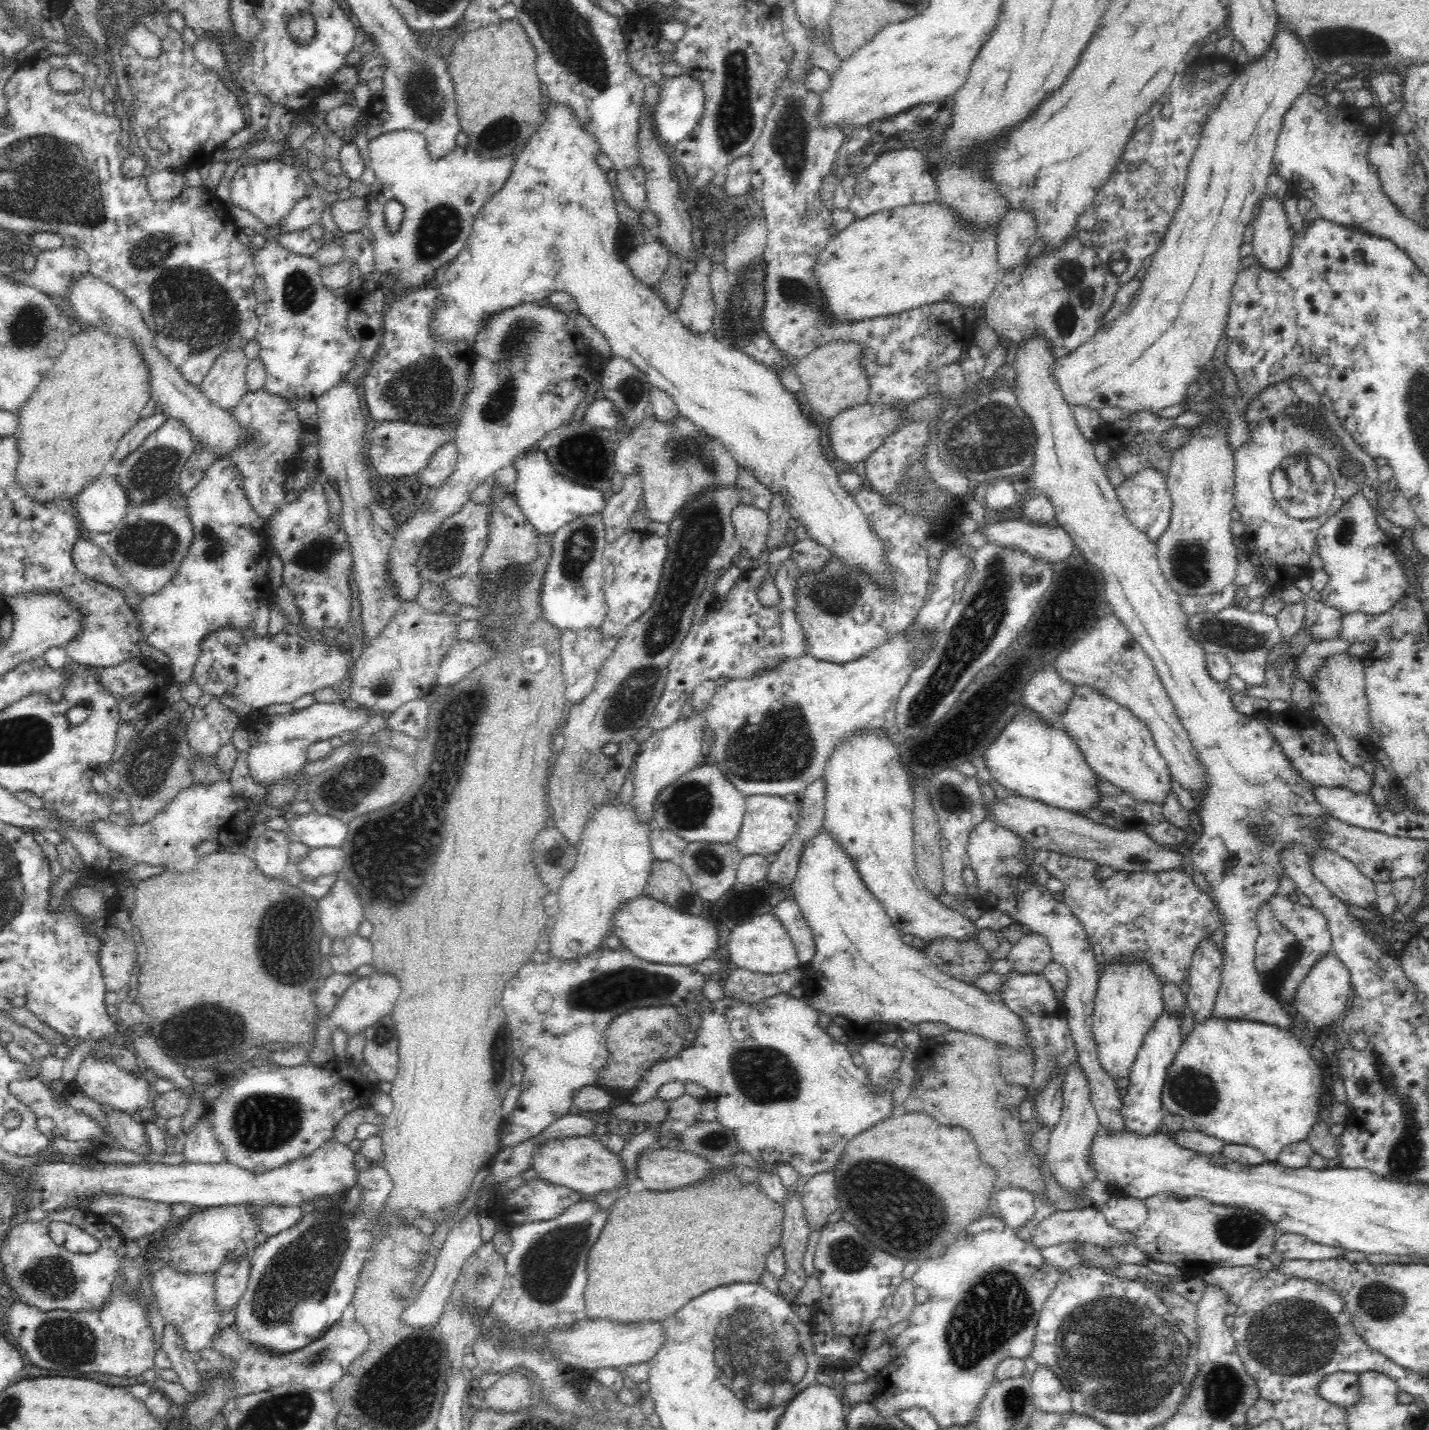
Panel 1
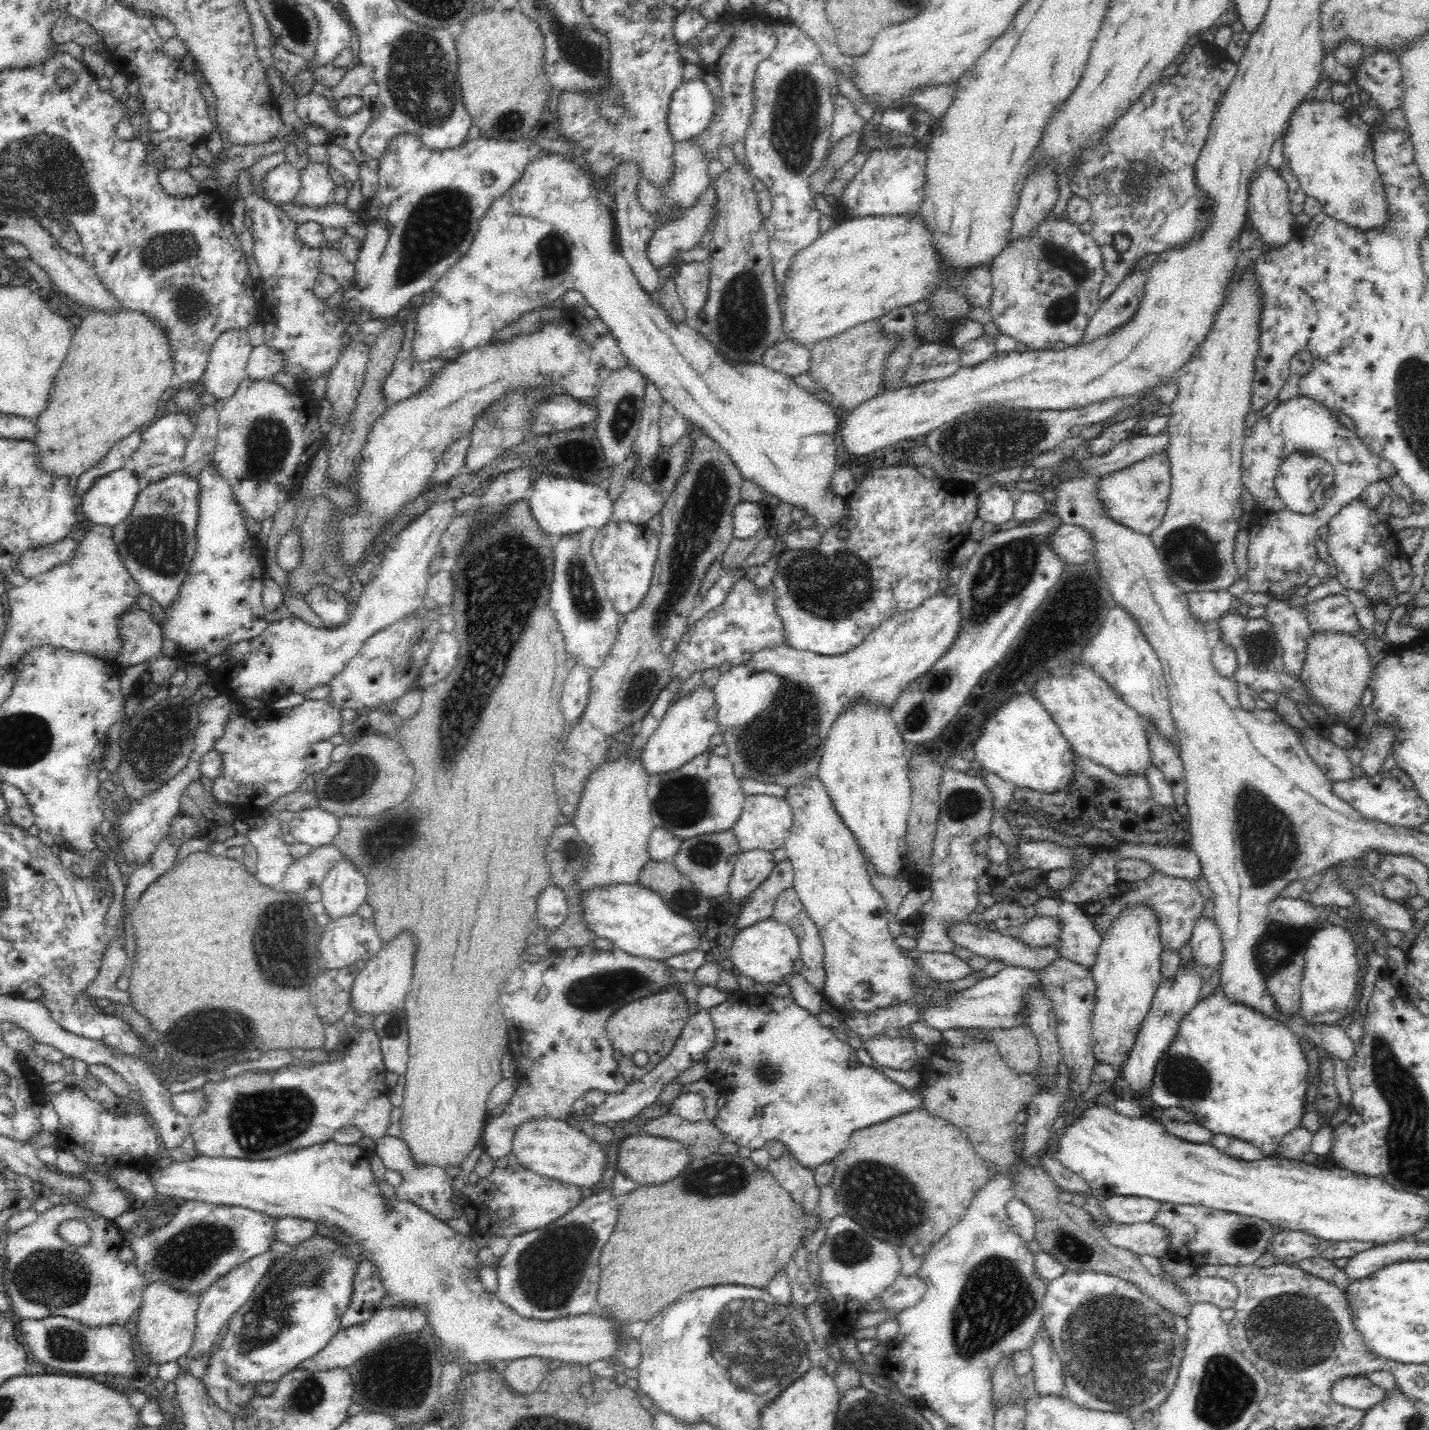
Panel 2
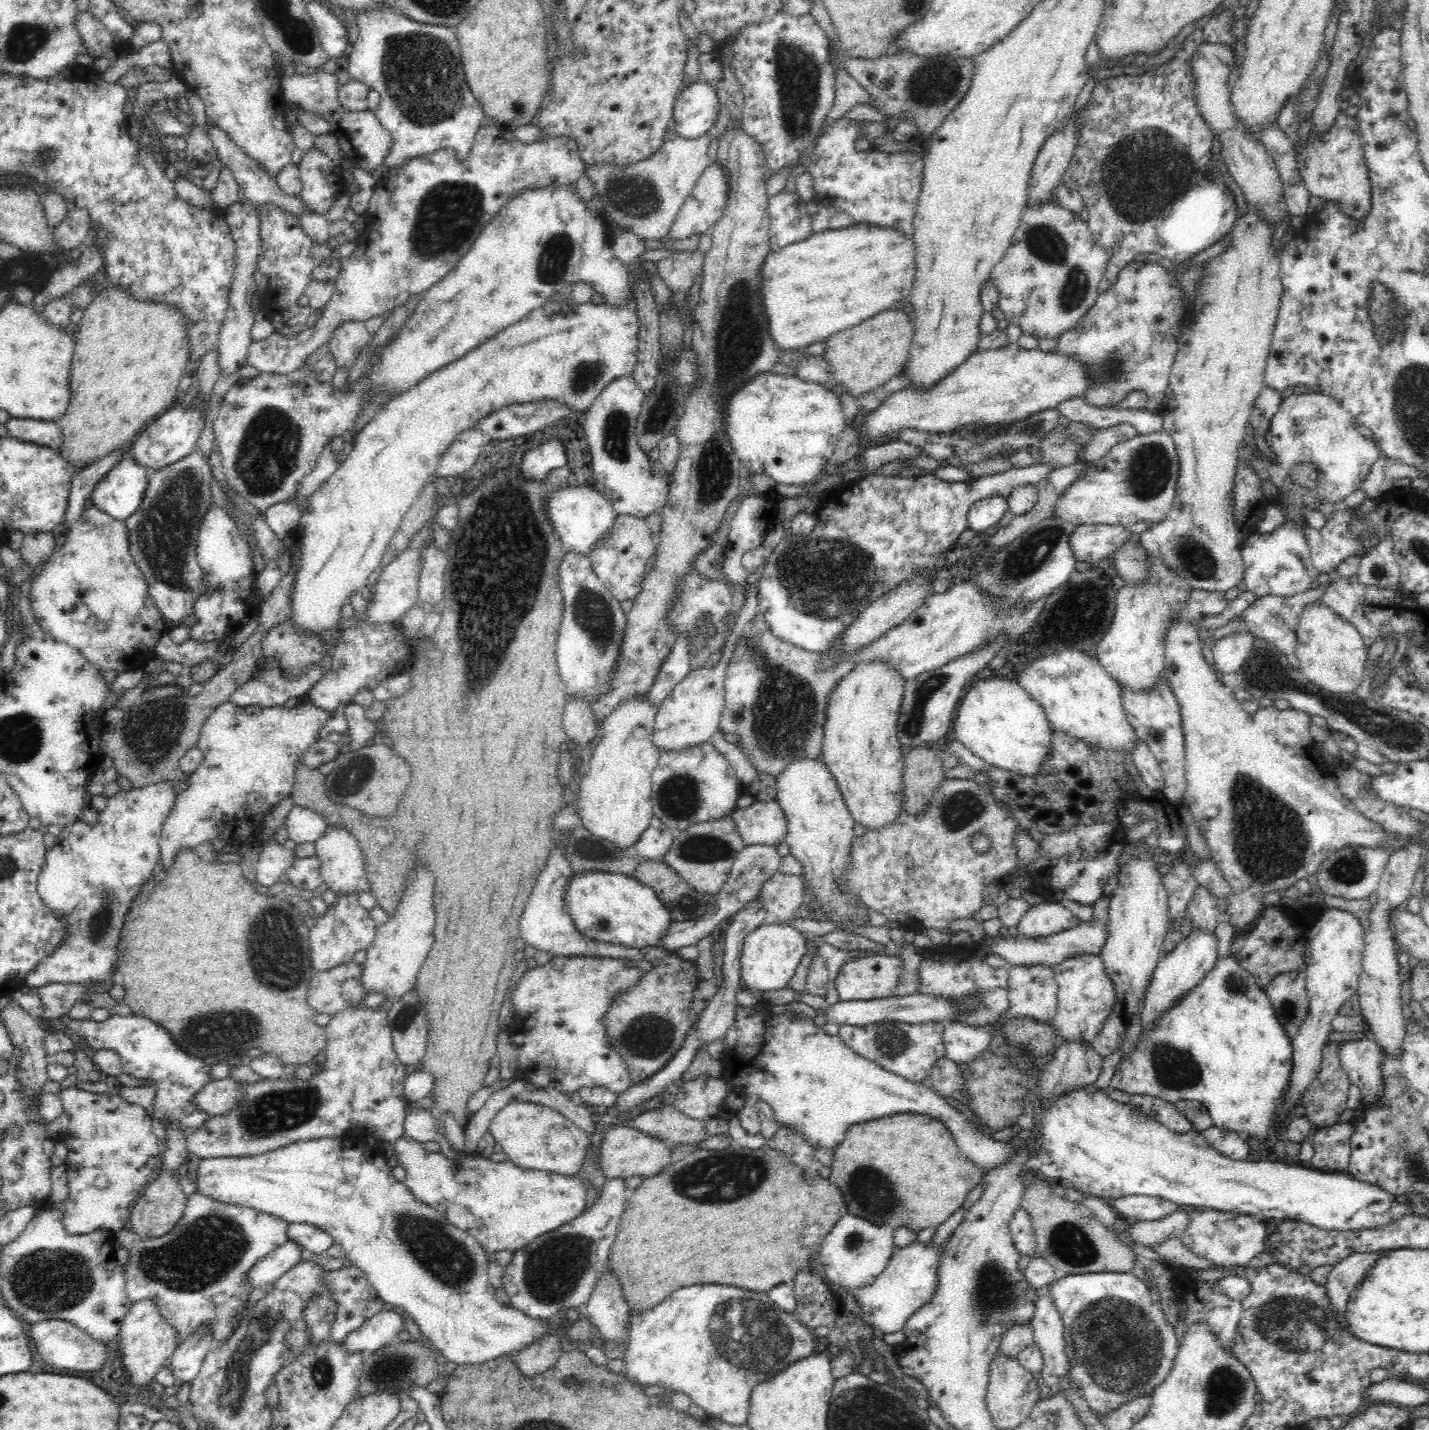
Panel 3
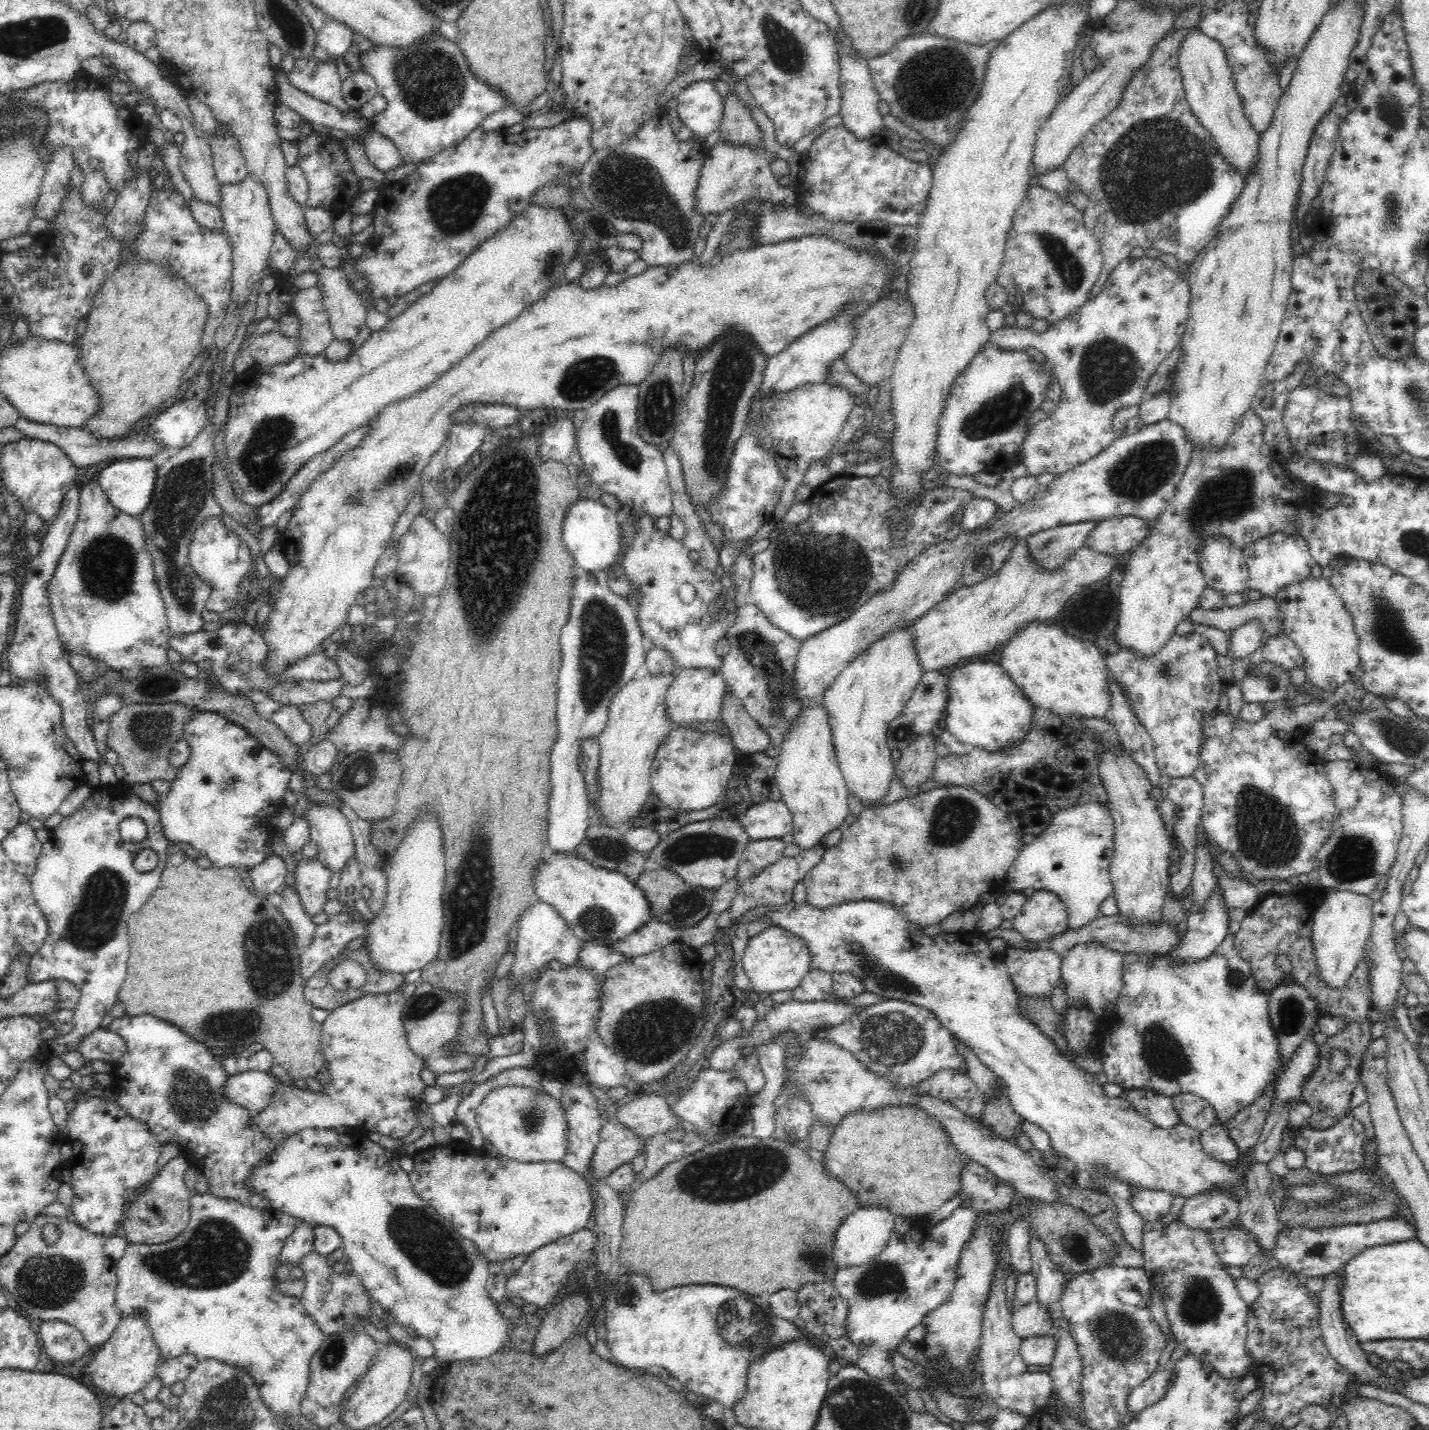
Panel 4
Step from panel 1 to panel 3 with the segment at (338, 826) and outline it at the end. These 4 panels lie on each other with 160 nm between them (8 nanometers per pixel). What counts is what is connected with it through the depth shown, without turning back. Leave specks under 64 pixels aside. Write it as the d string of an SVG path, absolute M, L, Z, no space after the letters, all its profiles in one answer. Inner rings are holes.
M295 806L287 815L285 828L290 840L296 844L315 843L327 831L328 824L324 816L315 811Z

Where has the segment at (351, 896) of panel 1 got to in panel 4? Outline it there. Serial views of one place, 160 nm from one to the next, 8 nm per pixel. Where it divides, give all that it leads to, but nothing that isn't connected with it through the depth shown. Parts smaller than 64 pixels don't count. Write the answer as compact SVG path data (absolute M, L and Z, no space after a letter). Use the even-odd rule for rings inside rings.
M310 806L303 816L311 826L311 840L316 843L316 859L330 874L341 874L348 861L355 856L355 840L350 822L337 808Z

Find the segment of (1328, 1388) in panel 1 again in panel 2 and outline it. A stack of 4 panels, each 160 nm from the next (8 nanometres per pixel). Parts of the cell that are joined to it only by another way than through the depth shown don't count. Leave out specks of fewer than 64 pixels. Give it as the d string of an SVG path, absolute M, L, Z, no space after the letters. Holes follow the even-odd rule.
M1344 1376L1330 1386L1330 1395L1336 1404L1364 1411L1380 1402L1384 1391L1373 1385L1368 1377Z

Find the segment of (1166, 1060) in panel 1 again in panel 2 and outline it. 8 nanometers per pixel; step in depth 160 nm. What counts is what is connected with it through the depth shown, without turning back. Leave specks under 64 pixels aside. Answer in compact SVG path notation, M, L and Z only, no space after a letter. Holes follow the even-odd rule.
M1191 962L1188 966L1180 967L1177 977L1173 981L1161 981L1158 985L1159 989L1154 993L1151 1009L1148 1011L1142 1026L1140 1026L1140 1032L1137 1034L1131 1053L1122 1066L1122 1076L1128 1082L1133 1096L1130 1100L1119 1098L1115 1101L1113 1109L1126 1118L1152 1119L1150 1106L1154 1107L1154 1105L1149 1100L1149 1094L1146 1090L1151 1089L1156 1065L1168 1050L1168 1047L1175 1041L1180 1023L1198 1002L1198 994L1200 994L1200 988L1203 986L1202 979L1200 979L1200 975L1198 975L1194 966L1195 964Z

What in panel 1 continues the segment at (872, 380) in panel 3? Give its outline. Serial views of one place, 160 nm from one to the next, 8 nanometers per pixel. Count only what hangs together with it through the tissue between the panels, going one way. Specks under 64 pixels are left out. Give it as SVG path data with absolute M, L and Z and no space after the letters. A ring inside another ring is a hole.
M838 340L819 346L794 366L801 383L799 398L813 420L834 418L840 411L866 403L868 379L860 365L860 345Z

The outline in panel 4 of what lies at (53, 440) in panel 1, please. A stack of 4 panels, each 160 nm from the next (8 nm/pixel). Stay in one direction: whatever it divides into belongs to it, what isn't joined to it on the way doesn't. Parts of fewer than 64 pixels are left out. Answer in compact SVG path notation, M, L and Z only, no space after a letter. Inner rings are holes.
M128 261L117 266L116 270L112 273L112 276L106 280L99 292L96 293L92 308L90 308L90 312L88 312L86 316L86 331L77 342L80 347L79 357L82 371L84 371L84 375L86 375L91 388L94 389L94 391L98 393L98 397L100 397L100 402L96 404L96 412L82 424L81 428L86 429L88 433L94 435L94 437L98 439L117 441L141 429L144 418L146 418L148 414L152 414L152 412L153 414L156 414L158 408L162 410L169 403L180 398L183 388L185 387L185 384L182 381L184 373L188 370L188 366L190 366L192 360L194 360L196 356L201 355L202 352L200 342L203 336L205 323L207 322L206 318L208 318L208 311L206 311L206 305L204 305L202 297L198 297L198 295L194 293L194 289L186 285L184 281L180 281L180 279L170 279L170 277L166 275L163 266L151 264L150 262Z

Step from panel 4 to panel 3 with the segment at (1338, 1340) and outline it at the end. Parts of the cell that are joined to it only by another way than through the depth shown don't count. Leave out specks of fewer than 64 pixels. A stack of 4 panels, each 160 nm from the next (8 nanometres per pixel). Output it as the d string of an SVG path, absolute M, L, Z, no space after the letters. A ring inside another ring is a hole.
M1392 1250L1350 1254L1348 1258L1332 1267L1325 1286L1328 1289L1331 1309L1338 1318L1339 1330L1347 1322L1345 1312L1351 1293L1361 1284L1367 1270L1370 1270L1380 1257L1385 1257L1390 1251Z

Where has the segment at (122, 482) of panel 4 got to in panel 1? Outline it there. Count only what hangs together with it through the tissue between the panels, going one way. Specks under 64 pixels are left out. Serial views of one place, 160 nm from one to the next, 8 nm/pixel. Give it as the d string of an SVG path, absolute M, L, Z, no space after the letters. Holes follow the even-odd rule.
M112 474L93 480L73 503L84 534L112 532L123 521L129 506L126 492Z

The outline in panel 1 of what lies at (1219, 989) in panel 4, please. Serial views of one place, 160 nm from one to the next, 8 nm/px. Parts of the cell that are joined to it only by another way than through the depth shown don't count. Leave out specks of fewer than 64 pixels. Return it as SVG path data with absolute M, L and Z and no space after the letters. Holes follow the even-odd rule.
M1214 1016L1210 1017L1207 1022L1204 1022L1204 1025L1195 1028L1187 1038L1187 1041L1181 1044L1180 1050L1176 1053L1172 1064L1168 1067L1167 1077L1161 1090L1164 1110L1182 1117L1183 1124L1180 1131L1196 1130L1212 1135L1214 1138L1219 1138L1226 1146L1230 1146L1230 1144L1252 1146L1261 1151L1267 1163L1278 1162L1284 1148L1288 1148L1288 1146L1292 1146L1292 1144L1297 1142L1306 1141L1309 1132L1318 1120L1320 1109L1323 1106L1321 1103L1323 1098L1323 1071L1321 1064L1318 1064L1316 1059L1310 1055L1308 1048L1290 1032L1286 1032L1286 1030L1280 1029L1276 1025L1242 1020L1224 1020Z

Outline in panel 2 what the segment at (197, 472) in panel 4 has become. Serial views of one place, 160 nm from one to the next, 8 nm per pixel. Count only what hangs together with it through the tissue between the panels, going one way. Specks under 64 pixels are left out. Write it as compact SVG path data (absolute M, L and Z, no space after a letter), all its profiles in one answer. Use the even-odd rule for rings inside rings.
M179 470L176 474L158 483L149 484L141 490L128 518L111 528L116 553L120 555L126 571L136 581L140 592L148 594L149 598L156 600L160 606L168 605L174 600L191 566L196 548L198 496L198 479L189 478Z

